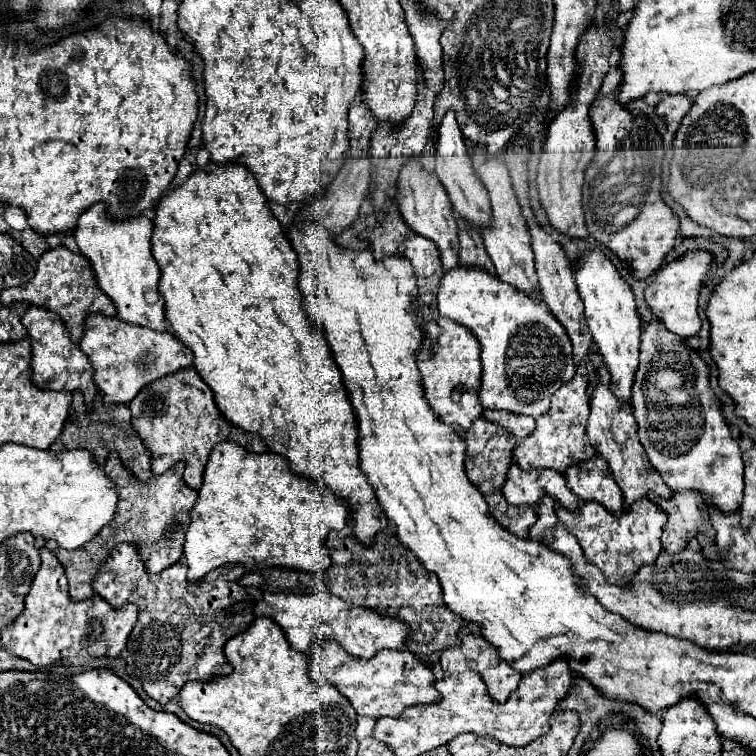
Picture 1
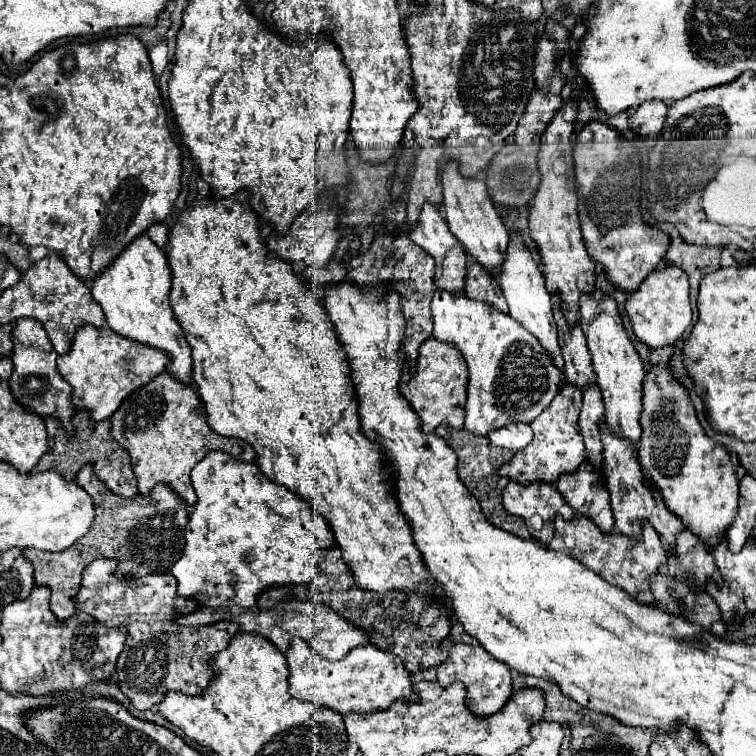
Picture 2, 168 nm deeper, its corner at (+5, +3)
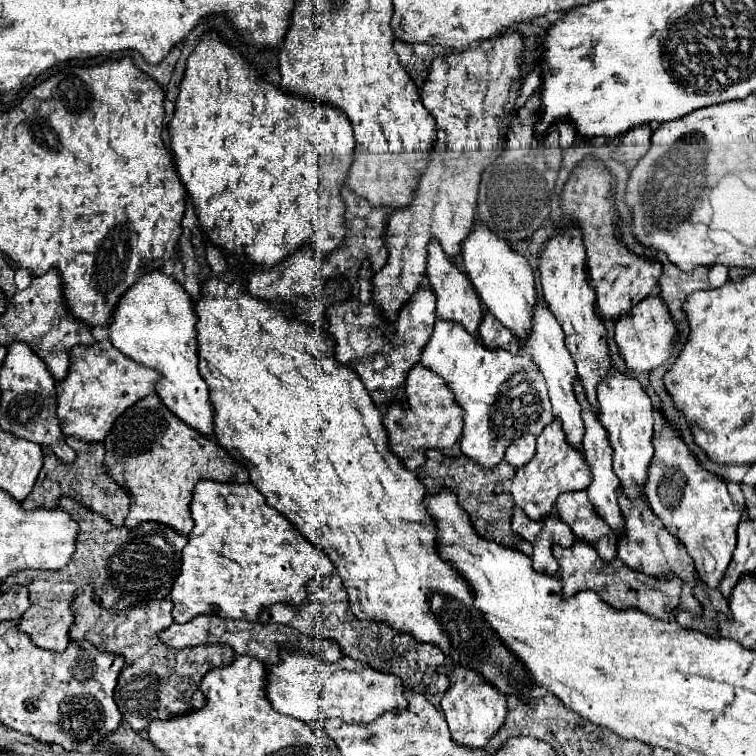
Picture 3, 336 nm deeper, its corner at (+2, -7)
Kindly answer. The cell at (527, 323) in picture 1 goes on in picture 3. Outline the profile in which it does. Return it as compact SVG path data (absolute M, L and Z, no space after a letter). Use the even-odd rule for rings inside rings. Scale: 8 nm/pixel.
M437 319L435 321L435 331L431 335L431 341L425 345L423 355L421 355L421 363L425 367L431 367L435 373L439 373L449 387L455 391L455 397L459 401L459 405L463 407L463 439L461 439L461 451L475 459L479 465L483 467L495 467L497 463L503 461L503 453L505 449L519 437L531 433L531 435L539 435L551 421L553 421L553 413L551 413L551 401L547 395L547 387L545 387L545 379L539 371L539 367L535 365L535 361L525 355L525 353L509 353L505 349L489 349L485 343L481 343L477 337L473 337L471 333L467 333L461 323L455 321L445 321L445 319Z

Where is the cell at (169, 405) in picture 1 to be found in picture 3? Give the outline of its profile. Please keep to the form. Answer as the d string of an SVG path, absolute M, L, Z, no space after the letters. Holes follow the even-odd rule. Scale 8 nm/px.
M157 393L137 401L115 421L113 429L105 437L105 457L109 475L131 495L131 507L125 519L125 527L129 529L143 521L159 521L183 535L189 535L193 529L189 509L195 485L193 481L249 481L245 465L241 467L223 447L215 443L215 439L201 435L177 419L163 405Z

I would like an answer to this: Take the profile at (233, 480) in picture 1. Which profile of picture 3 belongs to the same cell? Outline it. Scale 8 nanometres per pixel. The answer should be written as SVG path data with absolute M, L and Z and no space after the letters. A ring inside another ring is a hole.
M201 479L193 491L191 513L195 527L189 533L189 543L183 551L181 575L171 591L175 623L187 623L199 615L257 621L259 615L275 603L299 605L307 597L309 579L333 573L331 559L319 547L311 545L285 515L269 507L253 483L219 483Z

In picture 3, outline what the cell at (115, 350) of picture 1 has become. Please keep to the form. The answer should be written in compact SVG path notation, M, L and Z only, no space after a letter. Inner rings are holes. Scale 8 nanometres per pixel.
M109 341L73 347L71 371L63 381L57 383L57 415L63 435L73 435L83 441L103 441L115 419L139 399L153 393L159 379L159 371L135 363L119 349L115 349Z

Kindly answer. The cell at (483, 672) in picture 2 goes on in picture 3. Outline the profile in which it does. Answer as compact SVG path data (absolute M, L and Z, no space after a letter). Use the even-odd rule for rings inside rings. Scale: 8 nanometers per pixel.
M453 665L447 673L449 687L443 693L441 709L445 713L445 719L449 723L453 741L467 747L483 747L489 743L489 739L497 733L497 729L503 725L507 715L507 697L499 693L497 687L487 683L483 677L479 677L473 669Z

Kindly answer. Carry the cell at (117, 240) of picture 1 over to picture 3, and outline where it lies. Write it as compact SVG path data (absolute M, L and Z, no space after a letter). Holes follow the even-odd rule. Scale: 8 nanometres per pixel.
M163 269L147 271L131 289L121 295L113 309L109 323L109 339L133 361L157 369L163 379L155 385L161 401L187 425L203 435L213 437L213 409L209 403L207 383L197 371L197 341L195 341L197 317L191 309L191 297L187 291L169 277Z

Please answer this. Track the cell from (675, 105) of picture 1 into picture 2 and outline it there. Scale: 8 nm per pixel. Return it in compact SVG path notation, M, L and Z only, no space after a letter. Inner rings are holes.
M648 101L640 105L632 115L630 115L630 129L640 135L640 137L650 137L660 133L664 121L666 121L666 111L668 105L662 101Z

